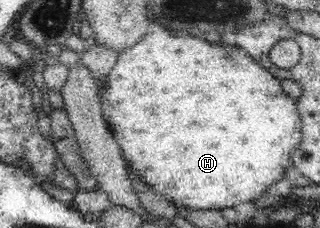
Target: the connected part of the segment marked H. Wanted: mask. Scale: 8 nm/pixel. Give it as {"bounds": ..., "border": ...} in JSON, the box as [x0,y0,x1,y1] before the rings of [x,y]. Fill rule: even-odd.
{"bounds":[100,21,302,211],"border":[[[154,21],[154,22],[149,22],[149,24],[148,24],[148,32],[146,32],[146,34],[144,34],[144,36],[142,36],[142,38],[140,38],[140,42],[136,42],[136,44],[135,44],[135,45],[134,45],[134,46],[128,46],[128,48],[126,48],[126,50],[122,50],[122,52],[120,52],[120,53],[118,53],[118,58],[117,58],[117,60],[116,60],[116,64],[114,64],[114,66],[112,66],[112,70],[110,70],[110,74],[108,74],[108,80],[106,80],[106,82],[104,82],[104,88],[105,88],[105,90],[104,90],[104,91],[103,91],[103,94],[102,94],[102,95],[100,95],[100,104],[102,104],[102,106],[101,106],[101,109],[102,109],[102,114],[104,114],[104,116],[106,116],[106,120],[108,120],[108,122],[106,122],[106,123],[108,123],[108,126],[110,126],[110,131],[112,131],[112,132],[114,132],[114,138],[116,138],[116,142],[118,142],[118,147],[120,147],[120,148],[122,148],[122,150],[120,150],[120,152],[121,152],[121,153],[122,153],[122,156],[124,156],[124,158],[125,158],[125,159],[126,159],[126,160],[127,160],[127,162],[128,162],[128,164],[129,164],[129,165],[130,165],[130,167],[132,167],[132,169],[134,169],[134,171],[136,171],[136,173],[138,173],[138,175],[140,175],[140,177],[142,177],[142,179],[144,179],[144,181],[146,181],[146,183],[148,183],[148,185],[152,185],[152,187],[154,187],[154,191],[156,191],[156,192],[158,192],[158,193],[160,193],[160,194],[162,194],[162,195],[164,195],[164,197],[166,197],[166,199],[168,199],[168,201],[170,201],[170,203],[172,203],[172,205],[174,205],[174,206],[176,206],[176,208],[177,208],[177,206],[186,206],[186,207],[190,207],[190,208],[192,208],[192,209],[200,209],[200,210],[202,210],[202,209],[206,209],[206,210],[217,210],[217,211],[221,211],[221,210],[222,210],[222,209],[223,209],[223,208],[228,208],[228,207],[233,207],[233,206],[238,206],[238,204],[242,204],[242,202],[249,202],[249,201],[250,201],[250,200],[254,200],[254,198],[257,198],[257,199],[259,199],[259,200],[261,200],[261,198],[264,198],[264,197],[262,197],[262,194],[264,194],[264,192],[266,192],[266,190],[268,190],[268,188],[272,188],[272,186],[274,186],[274,184],[276,184],[276,183],[277,183],[277,182],[280,182],[280,180],[282,180],[282,178],[284,178],[284,177],[285,177],[285,176],[284,176],[284,172],[286,172],[286,168],[288,168],[288,164],[290,164],[290,160],[291,160],[291,156],[292,156],[292,154],[294,154],[294,150],[296,150],[296,146],[298,146],[298,144],[300,144],[300,142],[301,142],[301,139],[302,139],[302,119],[300,119],[300,113],[298,113],[298,109],[296,109],[296,99],[292,99],[292,98],[291,98],[291,97],[290,97],[290,96],[288,96],[288,94],[287,94],[287,93],[286,93],[286,92],[285,92],[285,91],[284,91],[284,88],[282,88],[282,87],[281,87],[281,86],[282,86],[282,83],[280,83],[280,79],[279,79],[279,78],[276,78],[276,76],[274,76],[274,75],[273,75],[273,74],[272,74],[272,73],[271,73],[271,72],[270,72],[270,71],[268,71],[268,69],[266,69],[266,68],[264,68],[264,67],[263,67],[263,66],[262,66],[262,65],[260,65],[260,63],[259,63],[259,62],[256,62],[256,60],[254,60],[254,59],[253,59],[253,58],[252,58],[252,57],[250,57],[250,55],[248,55],[248,52],[246,52],[246,51],[244,51],[244,49],[241,49],[241,48],[240,48],[240,47],[239,47],[239,46],[238,46],[238,45],[236,45],[236,44],[235,44],[235,45],[226,45],[226,43],[212,43],[212,41],[210,41],[210,40],[209,40],[209,39],[204,39],[204,38],[194,38],[194,36],[197,36],[197,35],[192,35],[192,36],[190,36],[190,35],[187,35],[187,36],[188,36],[188,38],[180,38],[180,36],[186,36],[186,35],[182,35],[182,34],[181,34],[181,33],[174,33],[174,32],[173,32],[173,31],[169,31],[169,30],[167,30],[167,29],[166,29],[166,28],[165,28],[165,27],[164,27],[164,26],[163,26],[163,25],[162,25],[162,24],[160,24],[160,23],[158,23],[158,22],[157,22],[157,21]]]}

